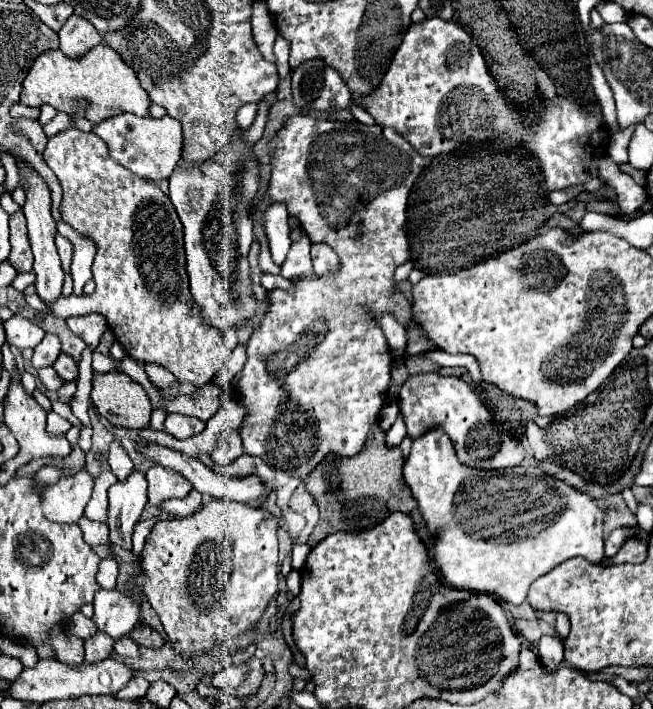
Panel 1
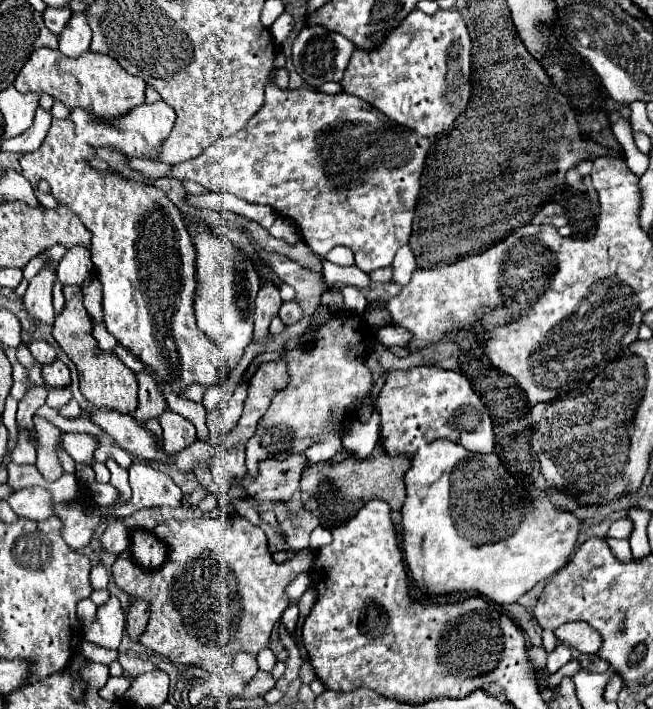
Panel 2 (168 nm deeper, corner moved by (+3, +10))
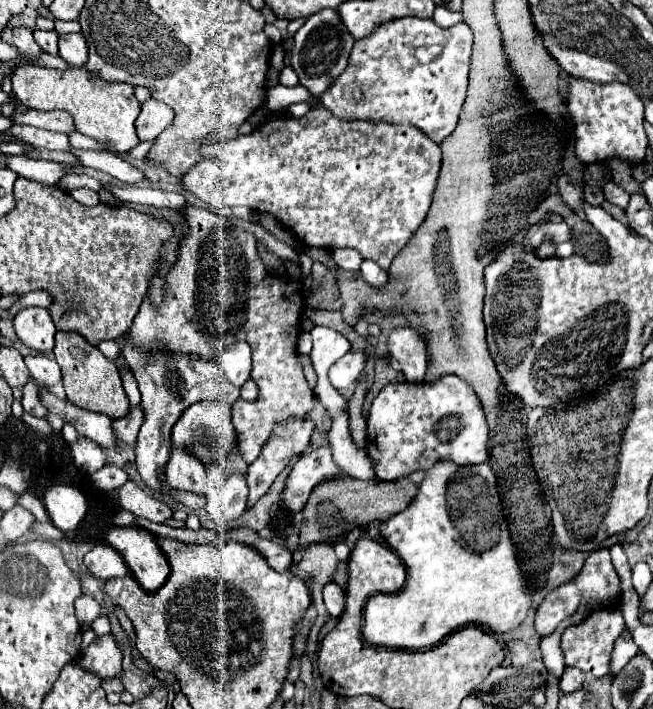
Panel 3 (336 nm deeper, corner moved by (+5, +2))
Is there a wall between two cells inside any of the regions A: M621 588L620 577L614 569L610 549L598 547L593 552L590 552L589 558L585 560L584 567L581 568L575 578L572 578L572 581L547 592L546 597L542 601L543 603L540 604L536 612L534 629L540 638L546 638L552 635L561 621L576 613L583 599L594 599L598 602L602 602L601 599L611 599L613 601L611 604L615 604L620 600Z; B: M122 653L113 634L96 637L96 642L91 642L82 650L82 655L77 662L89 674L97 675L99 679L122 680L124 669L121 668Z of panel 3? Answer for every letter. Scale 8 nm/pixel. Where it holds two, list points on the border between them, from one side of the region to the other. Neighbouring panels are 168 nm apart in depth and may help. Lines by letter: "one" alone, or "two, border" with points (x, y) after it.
A: one
B: one

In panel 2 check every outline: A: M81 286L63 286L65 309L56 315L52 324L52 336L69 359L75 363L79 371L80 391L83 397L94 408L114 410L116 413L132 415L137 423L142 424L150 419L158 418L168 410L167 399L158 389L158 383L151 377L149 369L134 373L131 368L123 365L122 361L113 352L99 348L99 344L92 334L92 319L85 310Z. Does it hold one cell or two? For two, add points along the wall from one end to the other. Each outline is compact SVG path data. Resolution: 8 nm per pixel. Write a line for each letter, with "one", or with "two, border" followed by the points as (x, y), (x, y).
A: two, border (136, 374), (138, 404), (132, 414)

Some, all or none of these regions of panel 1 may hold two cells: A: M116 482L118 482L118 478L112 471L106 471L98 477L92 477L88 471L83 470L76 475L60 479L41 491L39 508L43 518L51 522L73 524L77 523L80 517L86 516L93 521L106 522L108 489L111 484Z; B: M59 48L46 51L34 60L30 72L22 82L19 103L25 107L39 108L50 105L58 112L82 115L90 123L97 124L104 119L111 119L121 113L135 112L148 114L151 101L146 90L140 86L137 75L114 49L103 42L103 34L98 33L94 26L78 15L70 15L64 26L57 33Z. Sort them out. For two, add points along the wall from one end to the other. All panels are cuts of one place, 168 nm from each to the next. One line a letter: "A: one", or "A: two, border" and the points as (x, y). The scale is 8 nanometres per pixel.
A: two, border (95, 477), (89, 499), (83, 509), (84, 515)
B: two, border (102, 42), (90, 48), (83, 55), (73, 59), (58, 48)

